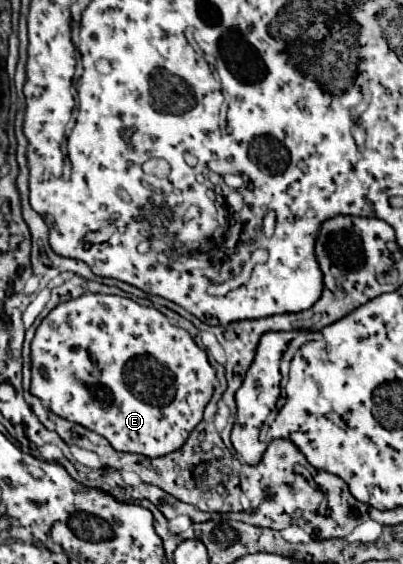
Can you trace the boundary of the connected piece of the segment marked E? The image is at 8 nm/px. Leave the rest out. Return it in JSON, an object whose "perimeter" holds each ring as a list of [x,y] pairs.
{"perimeter":[[[86,293],[78,299],[72,299],[72,301],[66,301],[66,303],[60,303],[58,307],[54,307],[44,319],[42,323],[38,325],[36,329],[36,335],[32,339],[32,387],[30,391],[40,397],[42,401],[50,401],[50,409],[72,421],[72,423],[80,423],[84,425],[86,429],[90,431],[96,431],[100,433],[102,437],[106,437],[112,447],[116,451],[128,451],[128,453],[140,453],[144,457],[160,457],[160,455],[168,455],[176,449],[180,449],[184,445],[184,441],[188,439],[190,431],[202,421],[202,413],[204,413],[204,407],[206,403],[210,401],[212,397],[212,381],[216,377],[216,371],[214,367],[208,363],[208,357],[206,357],[206,351],[202,351],[194,339],[190,337],[190,333],[182,327],[176,327],[176,325],[170,325],[168,319],[154,307],[146,307],[146,305],[140,305],[140,303],[134,303],[132,299],[126,299],[126,297],[116,297],[116,295],[100,295],[100,293]]]}

